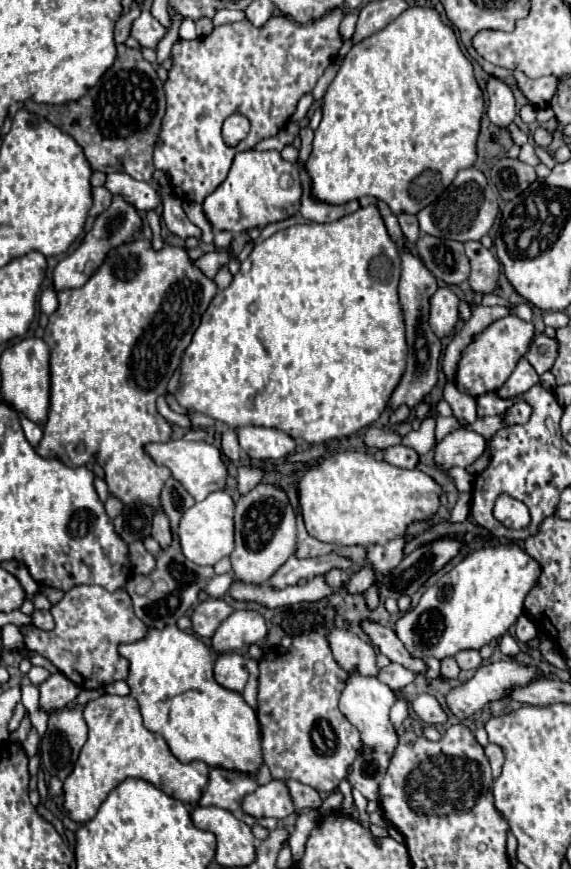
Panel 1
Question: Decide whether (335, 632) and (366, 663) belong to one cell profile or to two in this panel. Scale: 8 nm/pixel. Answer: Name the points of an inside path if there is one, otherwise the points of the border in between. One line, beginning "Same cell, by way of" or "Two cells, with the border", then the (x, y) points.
Same cell, by way of (364, 652)

